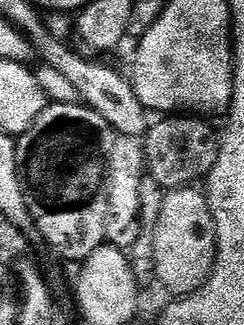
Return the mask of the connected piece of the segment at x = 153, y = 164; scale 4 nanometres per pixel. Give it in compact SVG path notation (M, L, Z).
M164 117L161 119L164 119L161 123L153 122L149 126L148 134L142 140L147 174L154 181L158 181L160 187L168 191L178 191L181 187L191 187L199 184L199 179L200 182L207 180L209 173L212 172L218 161L218 153L220 152L218 131L215 131L208 124L211 122L200 117Z

